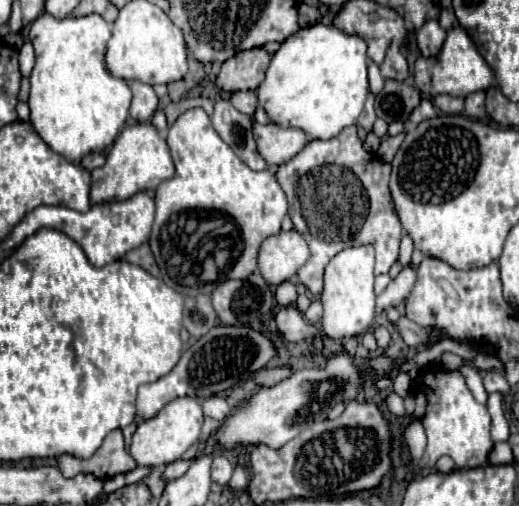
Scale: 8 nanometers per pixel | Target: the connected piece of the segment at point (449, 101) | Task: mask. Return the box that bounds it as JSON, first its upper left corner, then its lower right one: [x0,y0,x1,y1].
[432,94,464,114]

